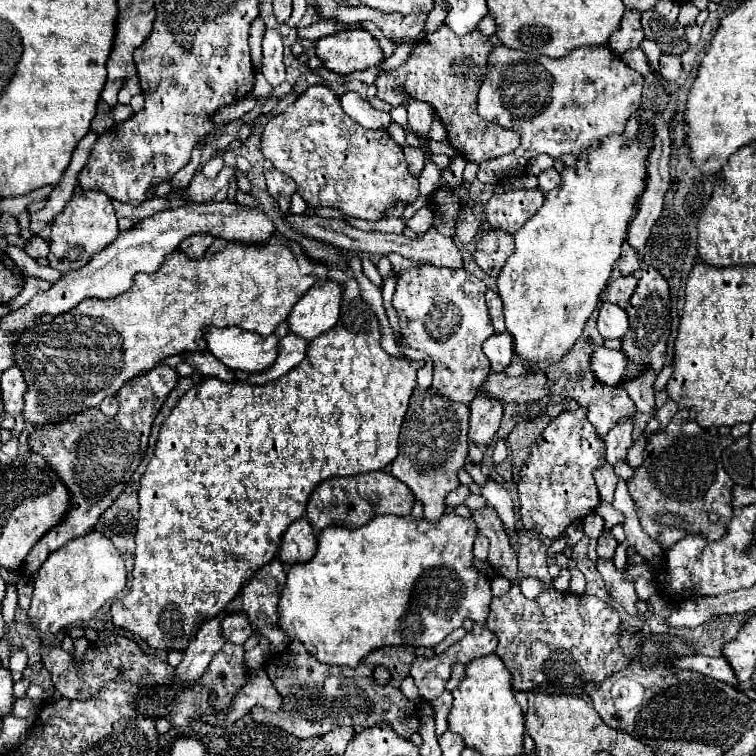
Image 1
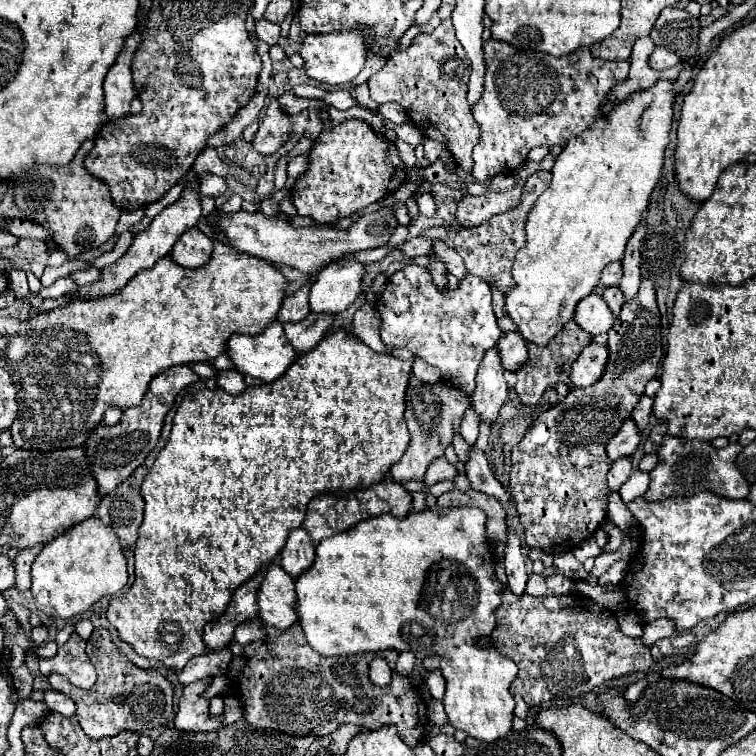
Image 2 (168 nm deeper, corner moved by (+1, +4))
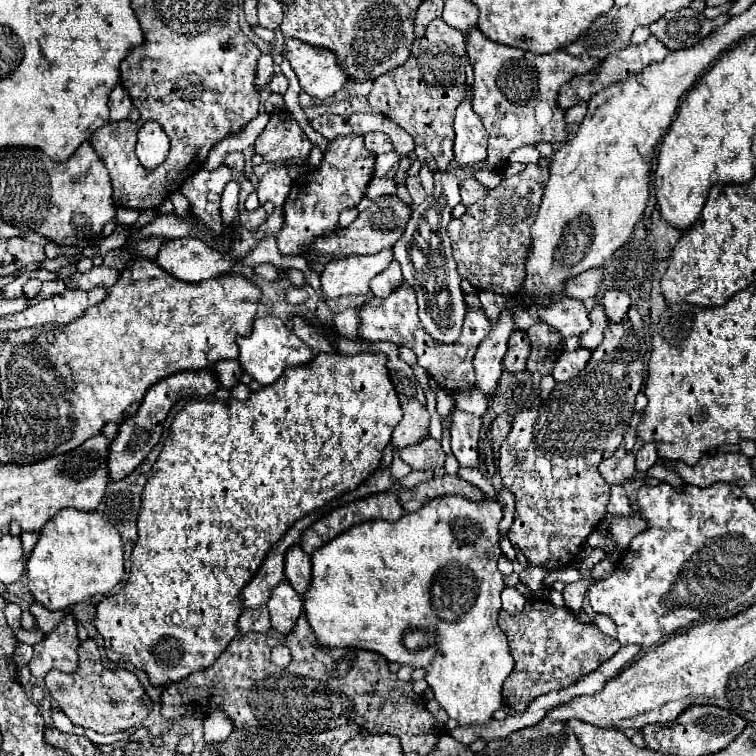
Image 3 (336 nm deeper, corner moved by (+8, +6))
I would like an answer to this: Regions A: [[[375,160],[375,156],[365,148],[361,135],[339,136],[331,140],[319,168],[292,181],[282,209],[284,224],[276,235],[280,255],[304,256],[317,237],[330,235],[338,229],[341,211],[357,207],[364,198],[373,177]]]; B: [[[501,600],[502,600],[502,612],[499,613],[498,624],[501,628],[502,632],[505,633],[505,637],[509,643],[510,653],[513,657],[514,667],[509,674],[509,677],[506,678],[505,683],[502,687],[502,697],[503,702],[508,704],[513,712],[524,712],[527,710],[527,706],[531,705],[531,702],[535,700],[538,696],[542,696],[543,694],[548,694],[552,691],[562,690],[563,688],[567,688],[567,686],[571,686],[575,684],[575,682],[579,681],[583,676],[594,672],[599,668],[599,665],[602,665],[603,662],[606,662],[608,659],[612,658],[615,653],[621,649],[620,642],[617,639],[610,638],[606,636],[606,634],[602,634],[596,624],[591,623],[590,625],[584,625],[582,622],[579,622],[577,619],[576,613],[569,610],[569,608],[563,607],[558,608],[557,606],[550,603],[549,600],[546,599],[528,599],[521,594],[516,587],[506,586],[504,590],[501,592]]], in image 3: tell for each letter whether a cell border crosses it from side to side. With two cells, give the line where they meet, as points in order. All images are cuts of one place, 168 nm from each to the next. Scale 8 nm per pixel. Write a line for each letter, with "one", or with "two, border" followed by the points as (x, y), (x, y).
A: one
B: two, border (528, 599), (518, 613), (512, 614), (504, 609), (502, 610)

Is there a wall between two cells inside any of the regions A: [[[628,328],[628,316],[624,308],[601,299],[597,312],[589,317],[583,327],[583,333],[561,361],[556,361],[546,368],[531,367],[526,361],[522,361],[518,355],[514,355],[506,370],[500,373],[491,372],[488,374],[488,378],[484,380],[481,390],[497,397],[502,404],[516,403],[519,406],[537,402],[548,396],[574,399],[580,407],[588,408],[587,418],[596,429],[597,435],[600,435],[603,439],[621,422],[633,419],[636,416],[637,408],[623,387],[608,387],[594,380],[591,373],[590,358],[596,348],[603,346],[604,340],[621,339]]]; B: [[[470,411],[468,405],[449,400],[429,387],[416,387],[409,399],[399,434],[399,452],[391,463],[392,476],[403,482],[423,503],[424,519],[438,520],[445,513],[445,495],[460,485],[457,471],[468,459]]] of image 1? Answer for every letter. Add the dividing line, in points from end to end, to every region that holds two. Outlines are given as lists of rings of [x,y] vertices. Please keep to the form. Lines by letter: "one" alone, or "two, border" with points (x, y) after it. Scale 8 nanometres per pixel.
A: two, border (597, 312), (595, 315), (595, 327), (604, 339)
B: one

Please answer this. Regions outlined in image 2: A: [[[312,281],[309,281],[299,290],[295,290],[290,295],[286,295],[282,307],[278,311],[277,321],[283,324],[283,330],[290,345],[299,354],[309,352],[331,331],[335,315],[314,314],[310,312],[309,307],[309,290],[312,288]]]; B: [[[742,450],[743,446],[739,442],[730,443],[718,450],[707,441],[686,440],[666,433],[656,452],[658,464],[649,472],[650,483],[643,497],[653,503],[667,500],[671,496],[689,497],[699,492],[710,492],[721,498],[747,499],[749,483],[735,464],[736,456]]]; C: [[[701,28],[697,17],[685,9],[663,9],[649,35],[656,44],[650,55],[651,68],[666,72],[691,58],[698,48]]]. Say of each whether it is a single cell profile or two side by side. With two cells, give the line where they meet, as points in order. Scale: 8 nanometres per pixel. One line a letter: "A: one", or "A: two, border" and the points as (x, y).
A: two, border (310, 312), (299, 321), (288, 321), (283, 325)
B: one
C: two, border (656, 47), (660, 45), (670, 49), (682, 61)

